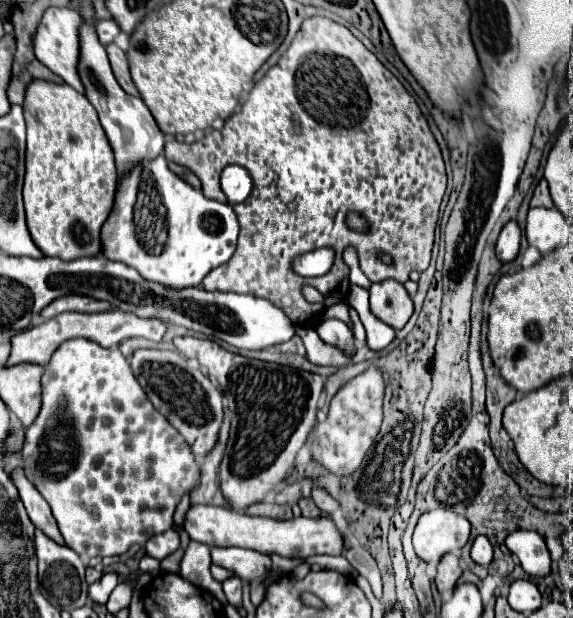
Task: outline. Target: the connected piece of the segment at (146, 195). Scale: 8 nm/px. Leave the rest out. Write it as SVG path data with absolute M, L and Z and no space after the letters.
M164 156L138 164L118 186L114 216L102 228L104 256L136 268L146 280L164 286L198 286L216 266L230 260L236 250L238 220L230 204L206 198L176 176Z

